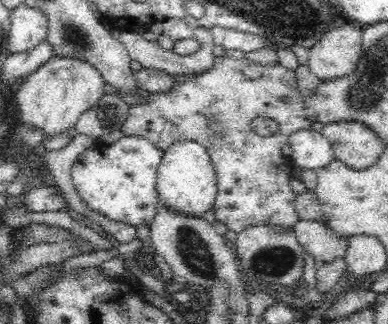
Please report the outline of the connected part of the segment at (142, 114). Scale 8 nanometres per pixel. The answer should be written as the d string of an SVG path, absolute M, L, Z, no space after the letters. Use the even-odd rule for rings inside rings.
M228 55L216 57L211 70L188 74L170 75L174 85L169 91L163 93L150 93L145 103L131 106L128 117L120 129L125 137L141 136L148 139L161 152L179 140L195 140L205 147L211 163L216 171L217 193L212 205L216 221L225 225L229 231L236 235L245 228L253 226L287 226L293 227L299 220L295 209L296 193L293 192L290 180L293 173L293 162L287 154L288 137L295 131L307 130L314 127L308 119L308 110L305 101L299 94L297 74L295 70L282 67L280 64L263 66L251 59L229 57ZM281 99L288 99L283 103ZM256 117L268 117L279 123L276 133L269 136L260 136L251 130L251 121Z

